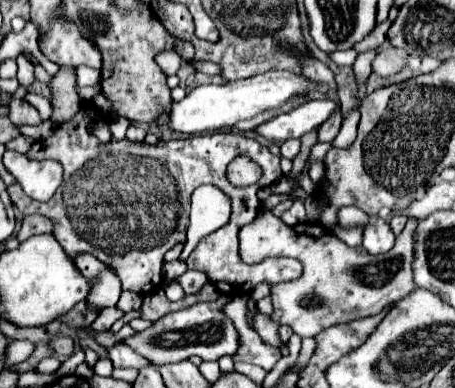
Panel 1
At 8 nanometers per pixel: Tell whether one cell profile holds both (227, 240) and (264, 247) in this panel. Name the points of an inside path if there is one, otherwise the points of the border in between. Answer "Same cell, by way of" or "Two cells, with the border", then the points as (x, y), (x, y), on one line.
Two cells, with the border (248, 263), (241, 259), (238, 234), (246, 224), (251, 223), (255, 219), (261, 209)

